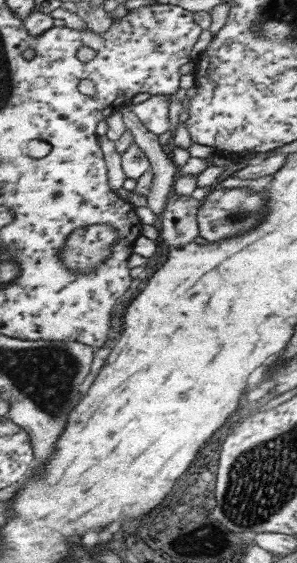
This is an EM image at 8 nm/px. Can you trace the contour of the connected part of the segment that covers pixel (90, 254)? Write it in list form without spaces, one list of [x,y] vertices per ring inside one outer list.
[[[106,224],[74,229],[61,247],[62,265],[70,271],[91,271],[106,261],[118,240],[115,227]]]

